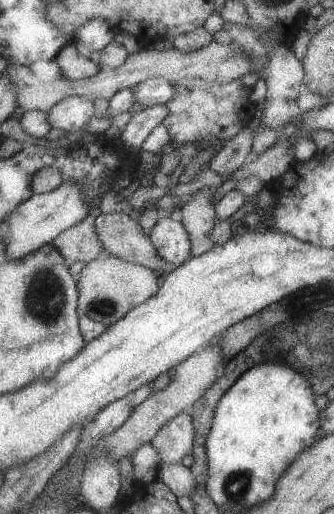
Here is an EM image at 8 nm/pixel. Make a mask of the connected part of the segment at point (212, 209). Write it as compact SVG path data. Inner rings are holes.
M203 186L196 193L184 199L184 204L180 207L177 216L187 227L187 232L191 234L193 250L191 257L201 256L209 250L215 248L213 242L213 229L218 221L216 214L216 204L211 200L216 193L213 186Z

